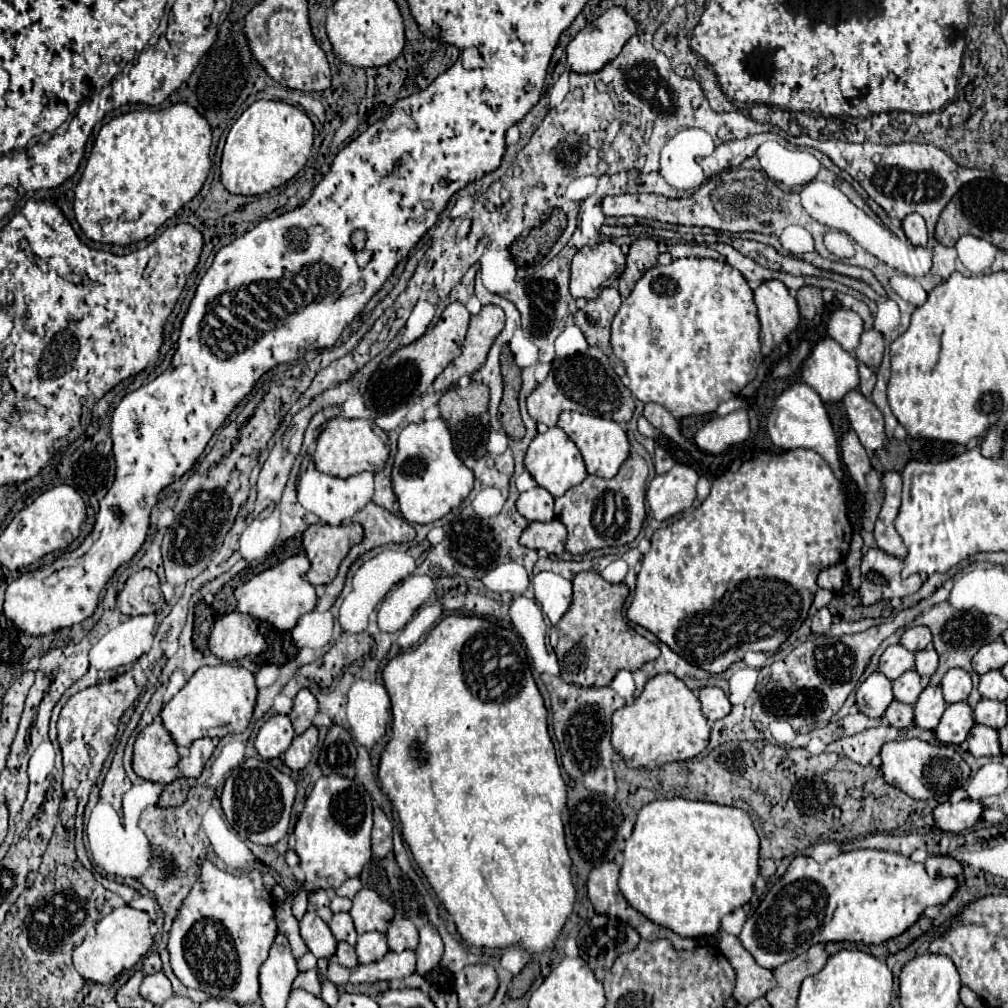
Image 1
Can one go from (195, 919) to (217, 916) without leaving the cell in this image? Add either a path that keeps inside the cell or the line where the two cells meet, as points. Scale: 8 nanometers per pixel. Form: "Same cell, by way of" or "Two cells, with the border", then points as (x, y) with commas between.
Same cell, by way of (195, 913), (195, 904)

